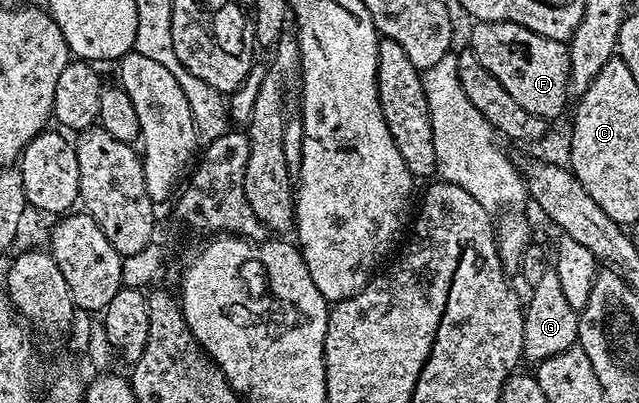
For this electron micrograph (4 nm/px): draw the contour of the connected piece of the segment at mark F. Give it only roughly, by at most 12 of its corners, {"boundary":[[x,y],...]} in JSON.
{"boundary":[[505,20],[471,52],[518,106],[549,122],[570,101],[565,41]]}

